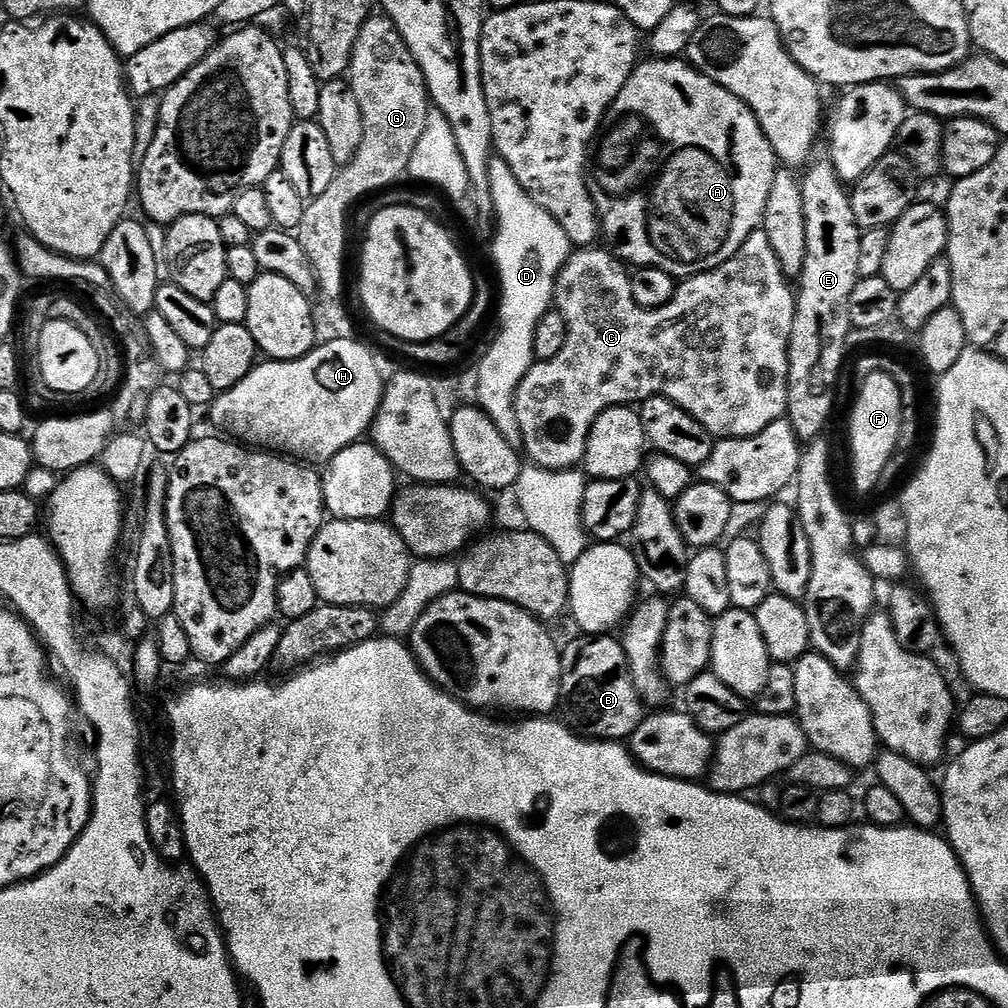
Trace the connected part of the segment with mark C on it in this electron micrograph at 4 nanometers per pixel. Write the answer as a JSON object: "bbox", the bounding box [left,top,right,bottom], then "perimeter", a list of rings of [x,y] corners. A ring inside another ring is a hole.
{"bbox":[515,230,797,472],"perimeter":[[[757,230],[750,234],[750,238],[746,238],[746,242],[738,249],[734,255],[722,266],[718,266],[709,272],[702,272],[699,276],[689,276],[677,287],[676,295],[673,296],[672,301],[666,305],[665,308],[643,308],[638,306],[638,302],[634,302],[634,290],[632,289],[632,278],[629,269],[626,267],[625,261],[617,258],[611,251],[603,252],[600,246],[589,246],[583,250],[573,251],[568,258],[568,263],[565,264],[563,271],[560,272],[560,277],[556,282],[556,294],[554,297],[554,304],[559,311],[564,313],[566,322],[568,323],[568,337],[566,338],[566,346],[562,346],[562,354],[554,354],[554,358],[549,360],[542,360],[533,363],[532,369],[526,374],[526,378],[522,378],[522,382],[516,391],[516,406],[515,410],[518,414],[518,426],[520,427],[520,434],[522,437],[522,446],[528,450],[529,456],[532,458],[531,463],[538,468],[549,468],[555,472],[567,472],[575,469],[577,466],[583,465],[584,455],[586,454],[586,442],[590,430],[594,426],[594,422],[601,414],[608,408],[623,408],[625,406],[639,406],[644,401],[651,398],[651,396],[665,396],[670,402],[674,402],[678,406],[682,406],[682,410],[689,412],[695,420],[705,428],[705,430],[712,435],[713,438],[723,438],[726,440],[733,440],[734,438],[742,438],[743,436],[757,436],[762,430],[766,430],[766,426],[770,426],[775,420],[781,419],[788,410],[788,375],[790,374],[790,358],[788,351],[790,350],[791,334],[794,330],[794,316],[796,314],[796,297],[797,293],[794,291],[793,285],[790,283],[789,277],[783,272],[782,266],[779,264],[778,256],[774,249],[770,246],[770,238],[763,230]]]}

